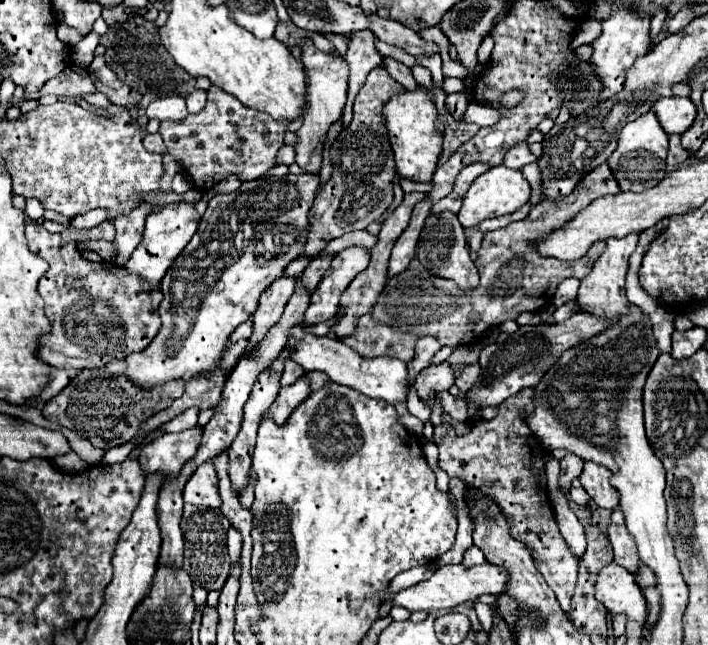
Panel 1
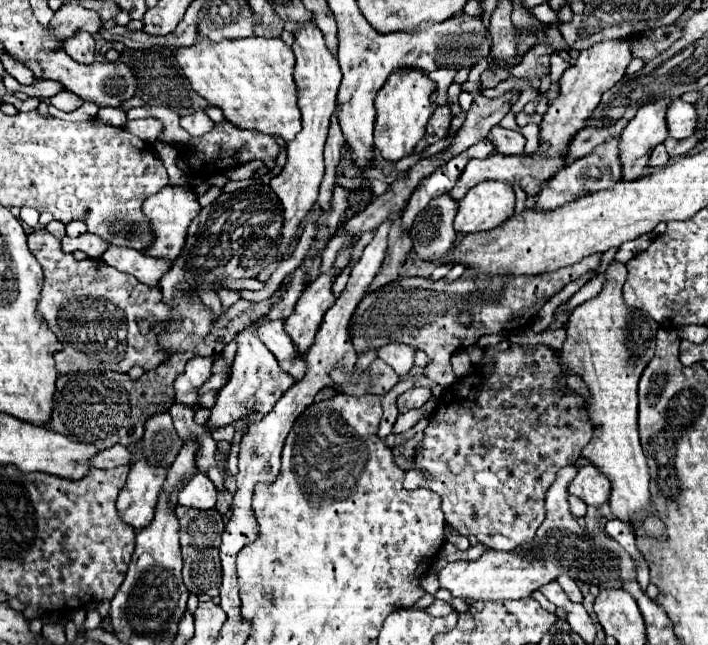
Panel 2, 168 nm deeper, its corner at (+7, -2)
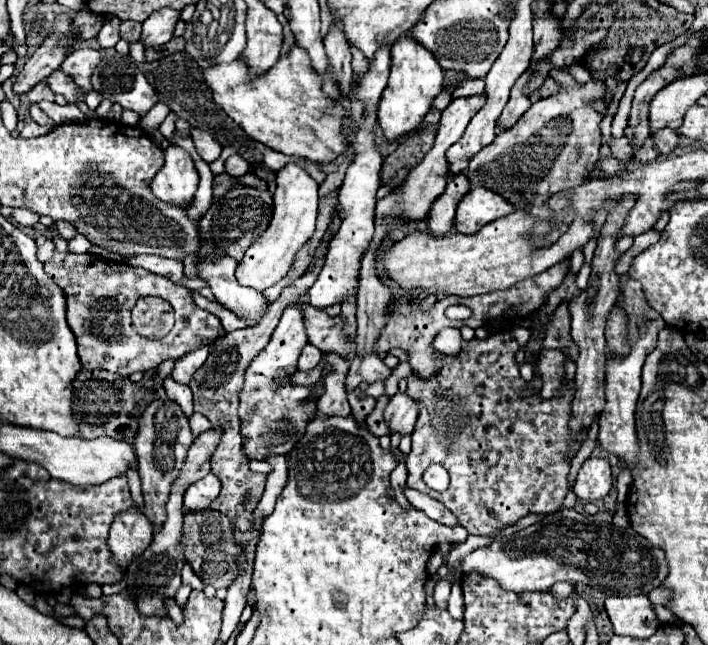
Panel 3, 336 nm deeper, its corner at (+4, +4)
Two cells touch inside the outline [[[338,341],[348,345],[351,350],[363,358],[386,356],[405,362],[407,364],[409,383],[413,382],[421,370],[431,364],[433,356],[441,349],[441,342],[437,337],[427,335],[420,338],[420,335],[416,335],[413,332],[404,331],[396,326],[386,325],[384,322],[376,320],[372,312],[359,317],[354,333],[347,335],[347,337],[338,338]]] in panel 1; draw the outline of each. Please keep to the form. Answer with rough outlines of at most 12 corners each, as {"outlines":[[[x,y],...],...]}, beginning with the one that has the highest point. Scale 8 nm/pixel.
{"outlines":[[[358,318],[338,341],[363,358],[386,356],[408,364],[420,335]],[[431,335],[416,343],[416,357],[407,364],[408,382],[431,364],[441,342]]]}

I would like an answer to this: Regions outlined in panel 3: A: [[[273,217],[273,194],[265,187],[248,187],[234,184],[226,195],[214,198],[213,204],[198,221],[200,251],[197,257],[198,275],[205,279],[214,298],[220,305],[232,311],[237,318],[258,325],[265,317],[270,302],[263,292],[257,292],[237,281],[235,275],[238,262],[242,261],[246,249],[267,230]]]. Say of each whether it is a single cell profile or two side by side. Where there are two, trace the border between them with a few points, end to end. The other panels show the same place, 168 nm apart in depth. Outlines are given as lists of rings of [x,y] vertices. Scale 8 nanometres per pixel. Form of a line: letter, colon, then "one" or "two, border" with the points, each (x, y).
A: two, border (199, 259), (226, 255), (231, 256), (237, 262)

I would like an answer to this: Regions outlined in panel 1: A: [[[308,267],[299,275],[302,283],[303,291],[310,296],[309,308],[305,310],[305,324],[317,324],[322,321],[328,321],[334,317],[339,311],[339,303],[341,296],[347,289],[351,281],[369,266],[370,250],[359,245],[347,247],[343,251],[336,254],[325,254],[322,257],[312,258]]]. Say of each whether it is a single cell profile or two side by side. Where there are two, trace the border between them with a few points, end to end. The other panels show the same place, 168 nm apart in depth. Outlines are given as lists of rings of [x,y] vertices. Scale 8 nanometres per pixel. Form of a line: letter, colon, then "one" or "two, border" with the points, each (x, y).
A: two, border (334, 254), (330, 265), (316, 285), (312, 296)

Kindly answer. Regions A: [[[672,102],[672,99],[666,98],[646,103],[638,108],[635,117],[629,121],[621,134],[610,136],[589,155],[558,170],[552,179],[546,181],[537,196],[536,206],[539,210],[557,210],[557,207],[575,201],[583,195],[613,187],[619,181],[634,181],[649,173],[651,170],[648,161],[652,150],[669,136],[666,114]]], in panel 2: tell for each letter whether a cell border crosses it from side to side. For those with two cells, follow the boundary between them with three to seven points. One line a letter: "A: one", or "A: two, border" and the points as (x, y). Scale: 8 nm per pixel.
A: two, border (621, 134), (618, 151), (623, 179)

